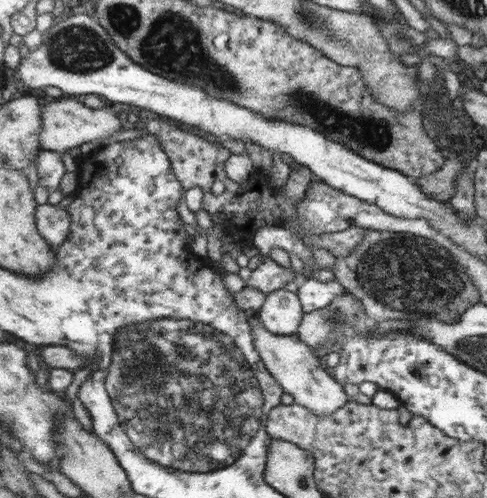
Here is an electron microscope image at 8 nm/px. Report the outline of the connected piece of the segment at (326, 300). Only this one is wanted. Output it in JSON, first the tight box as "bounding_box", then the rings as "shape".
{"bounding_box":[298,278,344,314],"shape":[[[315,278],[299,283],[298,296],[305,314],[321,310],[335,301],[344,289],[335,281],[321,282]]]}

